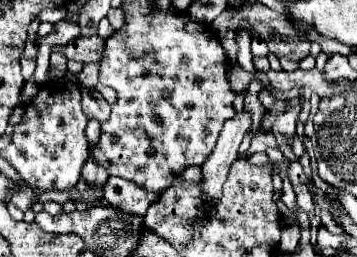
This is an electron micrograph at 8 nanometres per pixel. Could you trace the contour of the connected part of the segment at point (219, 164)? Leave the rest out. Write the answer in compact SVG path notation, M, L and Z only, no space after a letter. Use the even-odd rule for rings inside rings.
M240 110L234 118L224 122L216 148L202 164L202 172L204 172L202 186L204 186L206 202L212 204L216 198L220 198L220 190L222 190L222 184L226 182L230 164L236 160L238 146L240 146L244 134L250 130L250 126L252 126L250 114L244 110Z

